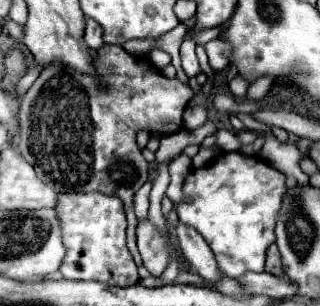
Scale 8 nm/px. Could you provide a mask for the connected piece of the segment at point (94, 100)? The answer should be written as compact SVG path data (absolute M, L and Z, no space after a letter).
M108 46L98 50L98 56L92 60L94 72L84 74L66 64L52 62L48 64L38 80L24 94L18 120L20 120L20 144L18 150L28 164L34 166L38 178L46 182L56 192L102 192L108 196L118 196L126 206L128 218L128 250L132 252L134 262L140 266L142 258L136 248L136 216L132 198L138 188L148 180L148 162L142 156L142 150L136 144L136 134L140 130L154 132L156 136L168 136L182 130L182 114L194 90L188 82L178 78L166 78L148 56L128 54L122 46Z

